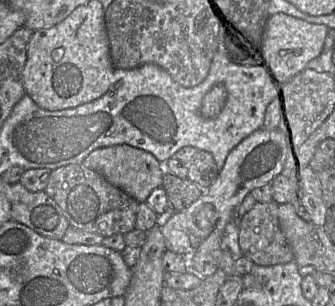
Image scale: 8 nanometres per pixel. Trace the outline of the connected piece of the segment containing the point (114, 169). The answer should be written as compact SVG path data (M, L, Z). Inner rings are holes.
M127 144L97 148L88 154L82 165L102 175L138 203L145 202L153 190L162 186L165 173L164 163L159 162L154 155Z

